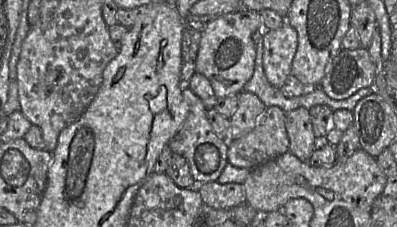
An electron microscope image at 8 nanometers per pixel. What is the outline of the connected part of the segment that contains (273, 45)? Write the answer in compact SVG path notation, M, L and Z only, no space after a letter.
M285 20L281 27L264 31L263 45L263 68L266 77L272 86L281 89L291 75L298 34Z

